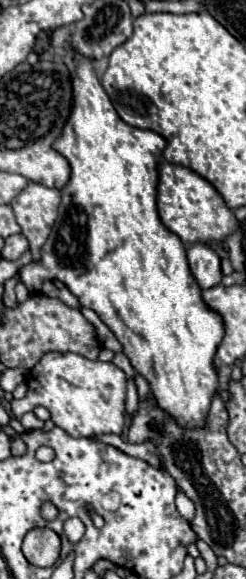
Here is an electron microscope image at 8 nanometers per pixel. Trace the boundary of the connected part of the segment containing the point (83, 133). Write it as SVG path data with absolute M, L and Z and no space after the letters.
M76 55L74 109L66 121L62 137L54 143L54 149L68 159L72 177L62 189L60 215L52 227L52 235L40 249L40 261L22 265L16 277L30 293L38 293L44 281L62 281L80 299L82 307L96 311L102 323L110 327L136 373L148 381L156 405L180 427L196 429L206 427L208 409L218 391L214 355L224 337L224 321L204 303L202 289L188 269L184 243L176 233L166 229L158 217L156 165L162 161L164 147L166 141L162 135L130 127L118 117L92 69L90 59Z

